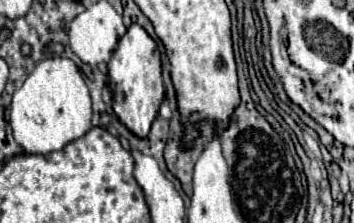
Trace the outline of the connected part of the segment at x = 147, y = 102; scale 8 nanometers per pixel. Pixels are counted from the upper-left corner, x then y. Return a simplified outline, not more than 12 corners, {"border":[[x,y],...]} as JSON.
{"border":[[131,24],[107,68],[115,114],[145,138],[165,98],[155,40]]}

